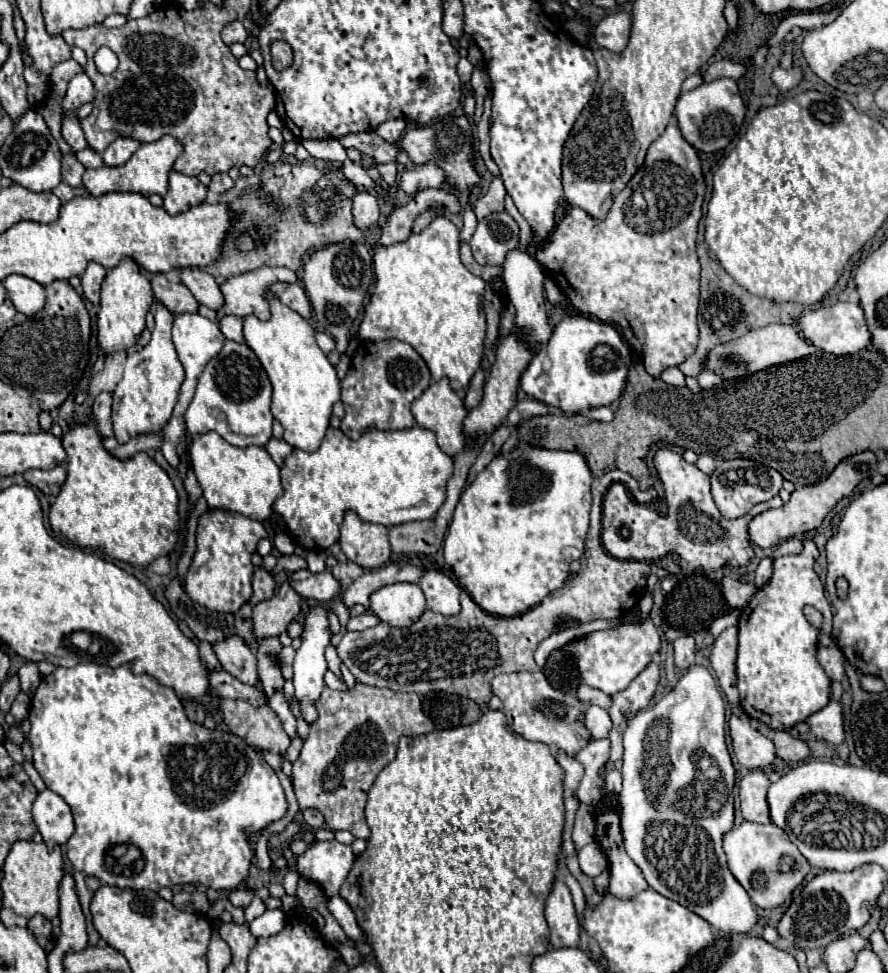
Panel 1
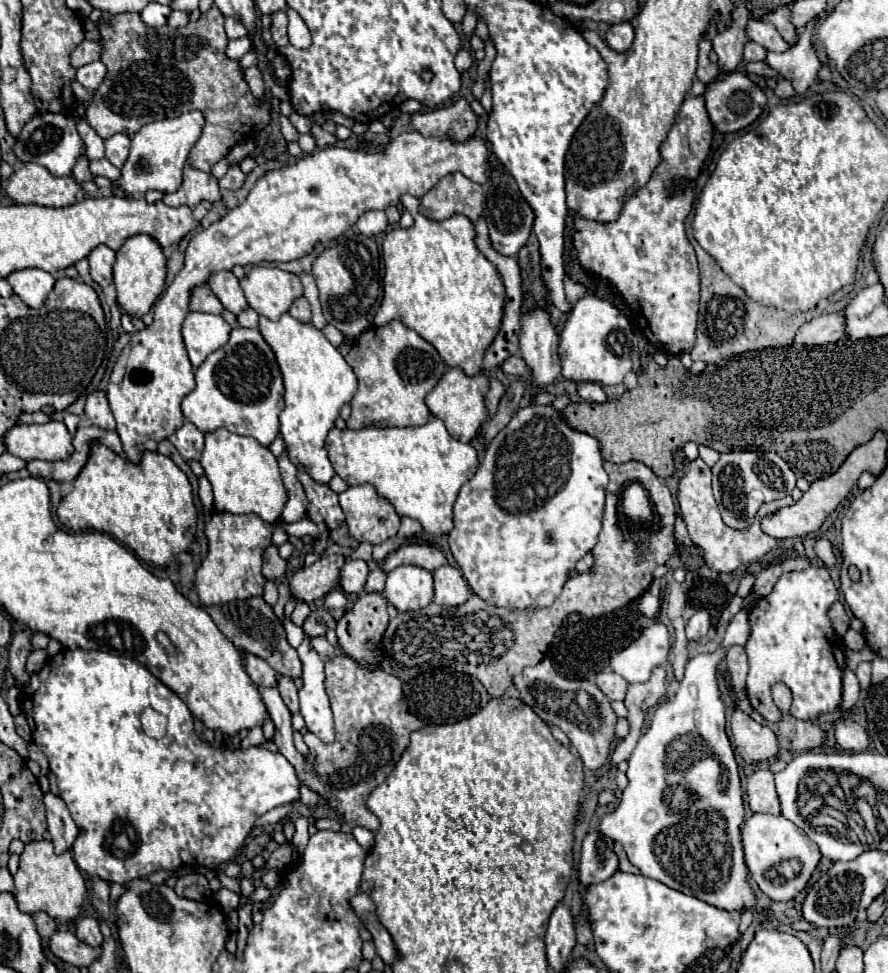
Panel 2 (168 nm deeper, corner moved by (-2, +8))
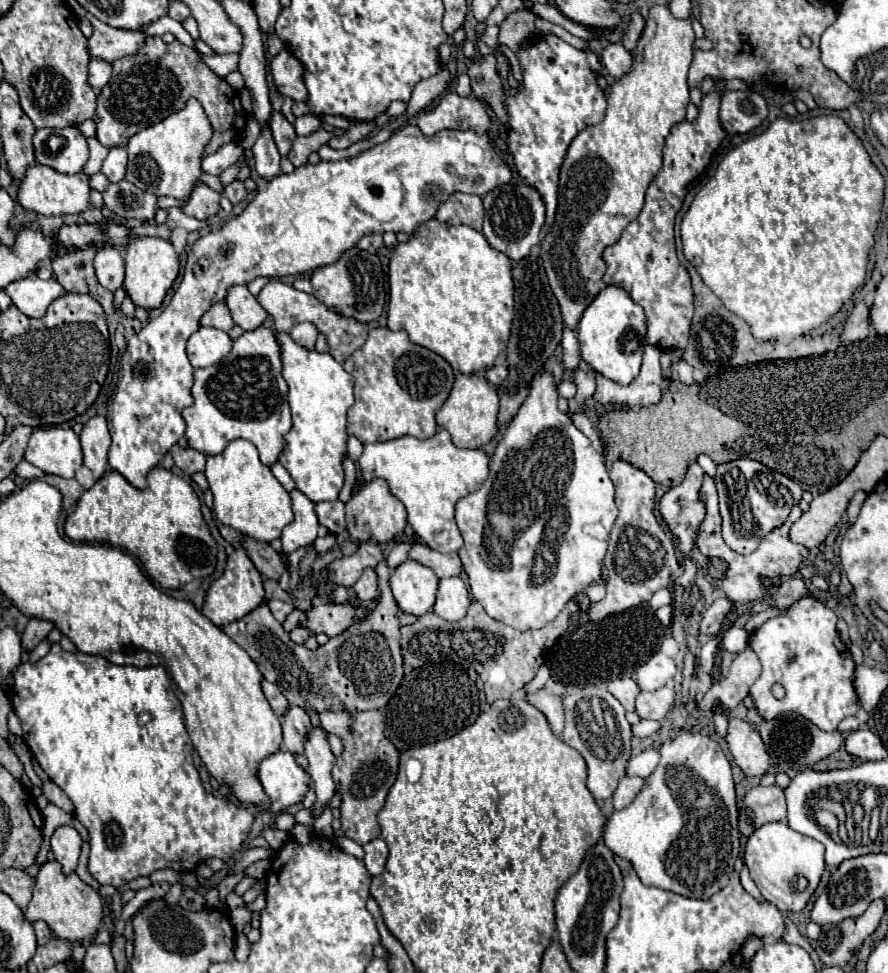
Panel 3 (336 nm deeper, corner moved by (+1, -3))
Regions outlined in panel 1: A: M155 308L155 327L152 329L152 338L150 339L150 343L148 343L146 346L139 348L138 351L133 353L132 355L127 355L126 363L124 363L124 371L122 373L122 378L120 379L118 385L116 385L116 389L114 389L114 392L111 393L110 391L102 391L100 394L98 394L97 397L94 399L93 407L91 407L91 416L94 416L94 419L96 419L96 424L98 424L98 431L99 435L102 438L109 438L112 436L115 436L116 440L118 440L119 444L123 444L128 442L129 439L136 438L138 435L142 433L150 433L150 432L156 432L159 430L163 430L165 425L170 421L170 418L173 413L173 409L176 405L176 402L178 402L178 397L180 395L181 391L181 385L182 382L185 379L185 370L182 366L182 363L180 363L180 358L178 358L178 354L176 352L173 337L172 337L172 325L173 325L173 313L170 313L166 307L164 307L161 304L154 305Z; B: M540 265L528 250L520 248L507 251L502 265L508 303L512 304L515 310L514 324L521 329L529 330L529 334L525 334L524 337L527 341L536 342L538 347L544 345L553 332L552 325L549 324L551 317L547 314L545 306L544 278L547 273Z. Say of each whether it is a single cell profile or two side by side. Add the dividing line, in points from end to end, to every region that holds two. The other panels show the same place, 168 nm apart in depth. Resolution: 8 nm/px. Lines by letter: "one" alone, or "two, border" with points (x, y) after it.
A: two, border (113, 393), (110, 407), (113, 435)
B: one

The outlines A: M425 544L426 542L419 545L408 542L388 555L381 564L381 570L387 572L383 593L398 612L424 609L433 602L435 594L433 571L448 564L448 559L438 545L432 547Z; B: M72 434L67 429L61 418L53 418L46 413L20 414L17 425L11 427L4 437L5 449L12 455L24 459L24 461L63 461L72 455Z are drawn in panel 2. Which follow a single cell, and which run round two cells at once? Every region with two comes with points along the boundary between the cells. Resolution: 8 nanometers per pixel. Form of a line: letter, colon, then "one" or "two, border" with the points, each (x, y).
A: two, border (387, 572), (401, 564), (415, 564), (432, 572)
B: two, border (53, 418), (42, 423), (17, 424)

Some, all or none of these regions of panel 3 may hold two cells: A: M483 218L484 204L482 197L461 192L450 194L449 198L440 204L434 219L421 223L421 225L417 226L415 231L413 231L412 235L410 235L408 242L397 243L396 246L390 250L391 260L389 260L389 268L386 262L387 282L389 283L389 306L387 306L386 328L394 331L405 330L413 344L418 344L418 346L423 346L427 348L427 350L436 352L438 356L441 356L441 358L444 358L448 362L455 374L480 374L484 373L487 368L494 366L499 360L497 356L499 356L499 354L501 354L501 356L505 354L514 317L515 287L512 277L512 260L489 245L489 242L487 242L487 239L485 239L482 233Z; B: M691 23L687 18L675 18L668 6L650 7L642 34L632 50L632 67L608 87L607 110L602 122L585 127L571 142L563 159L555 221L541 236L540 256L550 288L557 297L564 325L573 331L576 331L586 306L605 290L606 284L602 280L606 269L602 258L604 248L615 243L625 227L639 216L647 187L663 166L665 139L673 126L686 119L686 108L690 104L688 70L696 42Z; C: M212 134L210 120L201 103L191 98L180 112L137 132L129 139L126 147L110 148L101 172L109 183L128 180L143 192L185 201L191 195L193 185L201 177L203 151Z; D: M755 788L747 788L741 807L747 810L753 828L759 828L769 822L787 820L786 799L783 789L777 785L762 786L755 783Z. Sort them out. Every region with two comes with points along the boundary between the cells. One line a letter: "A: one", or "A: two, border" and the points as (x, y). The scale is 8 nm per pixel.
A: two, border (434, 219), (451, 225), (469, 225), (481, 231)
B: one
C: two, border (126, 147), (128, 158), (124, 179)
D: one

